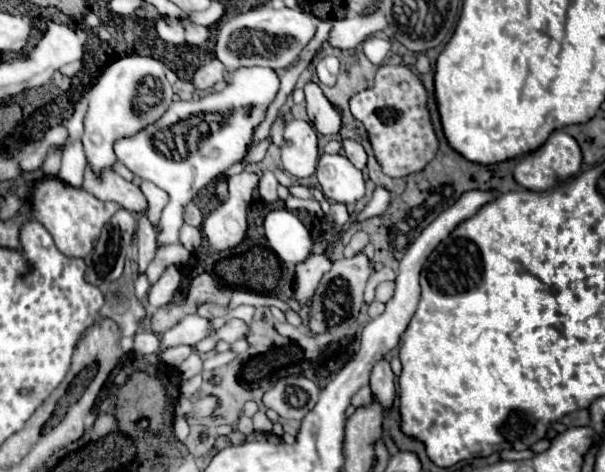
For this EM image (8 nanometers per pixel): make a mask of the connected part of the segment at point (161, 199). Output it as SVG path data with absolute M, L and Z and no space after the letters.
M140 181L138 187L140 187L140 191L144 193L144 197L148 199L148 205L150 205L148 207L148 219L152 223L156 223L158 217L160 217L160 209L168 203L168 195L150 181Z

